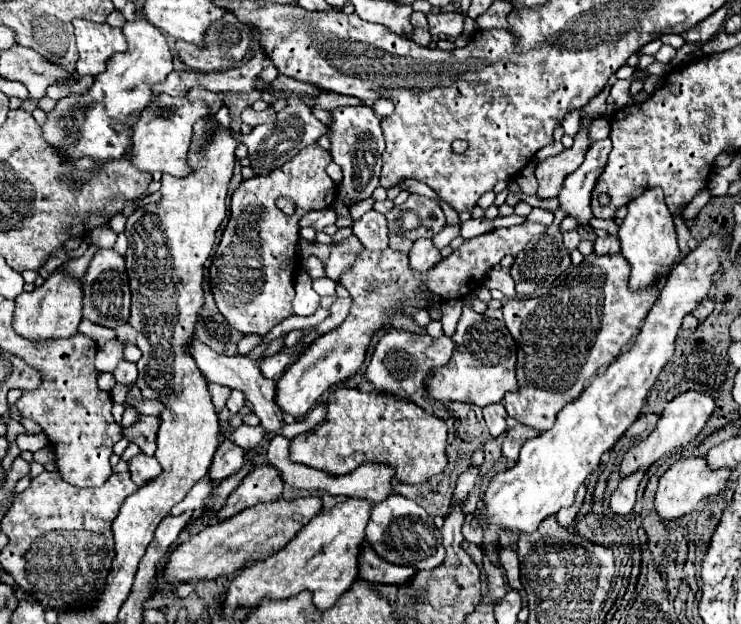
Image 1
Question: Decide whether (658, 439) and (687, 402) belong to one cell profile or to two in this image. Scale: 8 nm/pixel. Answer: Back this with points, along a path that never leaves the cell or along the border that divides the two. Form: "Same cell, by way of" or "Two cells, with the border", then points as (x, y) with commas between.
Same cell, by way of (683, 427)

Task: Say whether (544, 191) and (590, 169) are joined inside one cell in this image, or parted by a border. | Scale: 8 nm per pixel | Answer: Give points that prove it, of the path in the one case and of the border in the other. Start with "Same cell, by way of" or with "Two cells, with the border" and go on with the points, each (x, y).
Two cells, with the border (558, 198), (561, 188), (564, 186), (564, 181), (568, 178), (568, 175), (571, 175), (582, 165), (590, 145)

